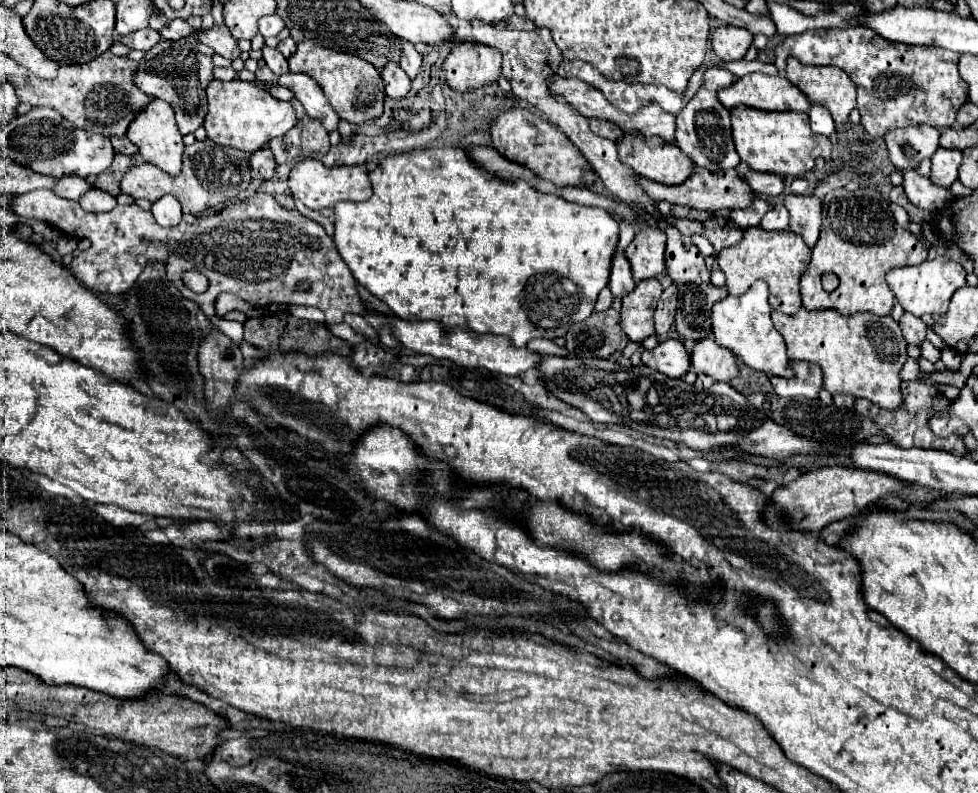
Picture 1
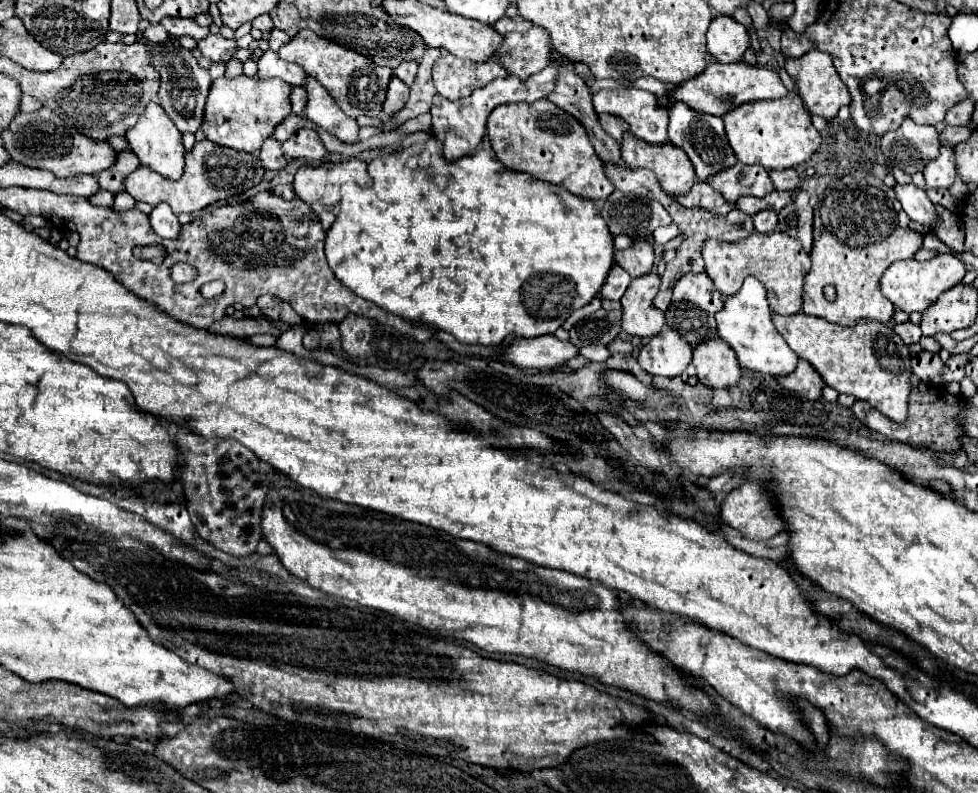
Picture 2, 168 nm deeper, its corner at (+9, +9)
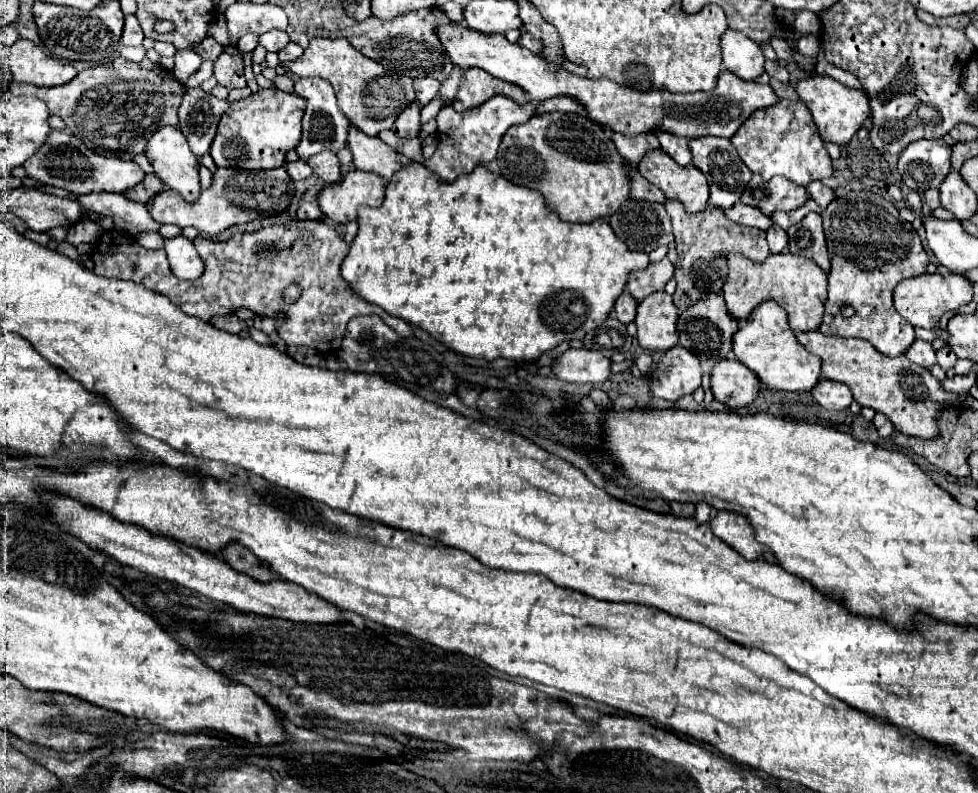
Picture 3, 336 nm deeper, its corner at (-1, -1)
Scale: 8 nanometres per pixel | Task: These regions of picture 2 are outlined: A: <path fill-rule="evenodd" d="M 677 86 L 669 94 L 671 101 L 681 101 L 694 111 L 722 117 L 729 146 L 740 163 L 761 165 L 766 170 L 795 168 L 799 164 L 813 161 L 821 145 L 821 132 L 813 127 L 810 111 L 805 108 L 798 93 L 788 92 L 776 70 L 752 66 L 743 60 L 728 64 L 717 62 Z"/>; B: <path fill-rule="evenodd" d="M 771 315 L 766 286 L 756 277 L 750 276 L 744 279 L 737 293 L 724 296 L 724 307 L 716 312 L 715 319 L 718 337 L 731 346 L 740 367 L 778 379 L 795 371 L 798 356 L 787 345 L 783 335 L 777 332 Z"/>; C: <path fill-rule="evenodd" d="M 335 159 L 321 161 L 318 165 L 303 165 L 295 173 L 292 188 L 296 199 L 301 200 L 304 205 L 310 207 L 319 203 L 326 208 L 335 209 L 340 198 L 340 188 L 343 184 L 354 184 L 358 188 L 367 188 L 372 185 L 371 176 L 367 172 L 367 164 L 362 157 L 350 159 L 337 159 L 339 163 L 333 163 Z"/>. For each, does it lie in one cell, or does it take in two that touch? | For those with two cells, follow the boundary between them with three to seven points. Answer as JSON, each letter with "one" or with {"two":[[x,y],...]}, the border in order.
{"A":{"two":[[788,92],[781,98],[745,101],[721,116]]},"B":"one","C":"one"}

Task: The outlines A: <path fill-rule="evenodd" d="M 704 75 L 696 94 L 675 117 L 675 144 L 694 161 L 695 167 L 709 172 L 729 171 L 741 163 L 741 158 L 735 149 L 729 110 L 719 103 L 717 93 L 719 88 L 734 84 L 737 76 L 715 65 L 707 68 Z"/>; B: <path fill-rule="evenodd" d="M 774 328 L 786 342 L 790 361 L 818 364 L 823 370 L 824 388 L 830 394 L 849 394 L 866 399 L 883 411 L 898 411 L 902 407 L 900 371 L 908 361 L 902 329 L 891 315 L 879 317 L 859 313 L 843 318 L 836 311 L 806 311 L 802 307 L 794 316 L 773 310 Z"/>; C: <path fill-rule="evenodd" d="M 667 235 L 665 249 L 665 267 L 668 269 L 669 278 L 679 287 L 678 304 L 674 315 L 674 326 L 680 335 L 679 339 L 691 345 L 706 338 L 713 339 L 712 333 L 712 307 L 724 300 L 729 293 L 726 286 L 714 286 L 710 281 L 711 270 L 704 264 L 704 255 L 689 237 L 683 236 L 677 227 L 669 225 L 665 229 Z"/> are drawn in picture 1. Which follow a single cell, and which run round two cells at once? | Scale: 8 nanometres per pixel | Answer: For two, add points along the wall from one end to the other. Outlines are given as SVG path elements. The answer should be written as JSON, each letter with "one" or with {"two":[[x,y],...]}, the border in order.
{"A":"one","B":"one","C":"one"}

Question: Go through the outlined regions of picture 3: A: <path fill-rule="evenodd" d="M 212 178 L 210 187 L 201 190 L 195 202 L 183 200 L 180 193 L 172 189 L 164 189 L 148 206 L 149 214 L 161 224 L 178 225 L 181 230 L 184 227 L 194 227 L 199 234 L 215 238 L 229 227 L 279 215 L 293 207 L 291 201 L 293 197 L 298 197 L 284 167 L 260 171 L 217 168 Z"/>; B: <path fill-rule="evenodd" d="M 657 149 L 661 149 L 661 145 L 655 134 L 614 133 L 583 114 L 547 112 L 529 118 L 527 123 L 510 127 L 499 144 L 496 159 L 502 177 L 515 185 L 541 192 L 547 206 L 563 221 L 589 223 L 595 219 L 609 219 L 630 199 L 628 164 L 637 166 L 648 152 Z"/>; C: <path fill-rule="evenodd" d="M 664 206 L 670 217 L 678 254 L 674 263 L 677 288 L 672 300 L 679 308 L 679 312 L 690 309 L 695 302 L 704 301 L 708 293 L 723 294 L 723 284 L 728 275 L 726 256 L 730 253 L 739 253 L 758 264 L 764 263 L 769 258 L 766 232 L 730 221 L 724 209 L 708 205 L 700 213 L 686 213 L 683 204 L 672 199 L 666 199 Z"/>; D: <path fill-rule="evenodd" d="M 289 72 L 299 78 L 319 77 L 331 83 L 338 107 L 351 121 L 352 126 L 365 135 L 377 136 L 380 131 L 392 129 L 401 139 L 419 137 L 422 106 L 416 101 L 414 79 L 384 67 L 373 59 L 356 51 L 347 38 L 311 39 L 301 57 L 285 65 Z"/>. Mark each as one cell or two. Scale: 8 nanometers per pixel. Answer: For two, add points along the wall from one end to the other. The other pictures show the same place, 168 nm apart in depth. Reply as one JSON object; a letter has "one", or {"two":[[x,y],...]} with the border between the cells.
{"A":"one","B":{"two":[[612,132],[611,138],[615,148],[628,163]]},"C":"one","D":{"two":[[415,101],[412,101],[398,115],[392,124],[392,128]]}}

